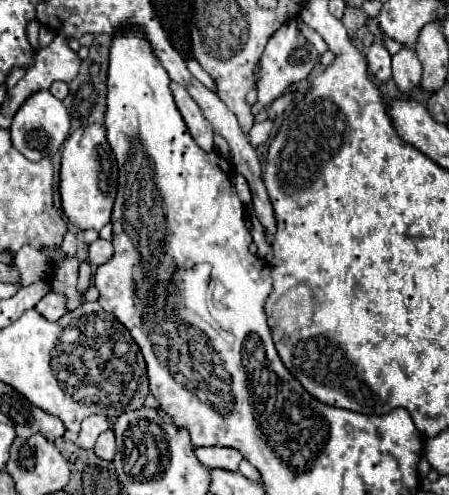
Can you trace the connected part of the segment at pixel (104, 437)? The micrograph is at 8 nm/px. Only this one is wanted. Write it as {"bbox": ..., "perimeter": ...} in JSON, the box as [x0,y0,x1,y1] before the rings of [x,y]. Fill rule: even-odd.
{"bbox":[94,430,116,460],"perimeter":[[[106,430],[104,434],[100,434],[96,446],[94,446],[94,454],[102,460],[112,460],[114,458],[114,450],[116,450],[116,440],[114,440],[114,432]]]}

